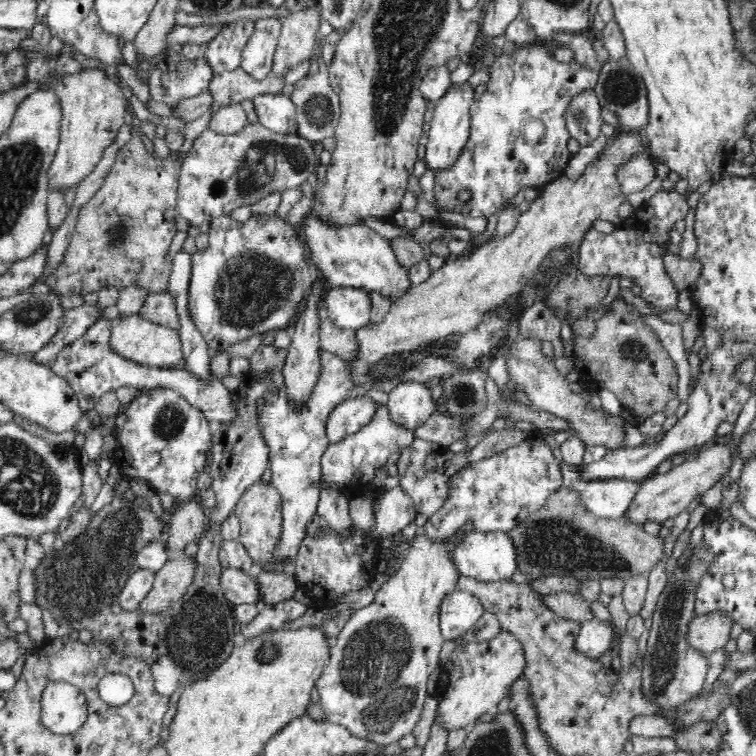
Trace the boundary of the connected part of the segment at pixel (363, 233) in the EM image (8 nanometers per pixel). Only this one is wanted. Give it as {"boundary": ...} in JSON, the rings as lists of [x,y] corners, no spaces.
{"boundary":[[[312,214],[306,216],[303,224],[312,262],[331,287],[354,287],[369,295],[378,293],[391,304],[396,304],[398,300],[408,296],[412,286],[415,286],[410,269],[400,262],[392,243],[374,229],[366,226],[346,226],[329,230],[316,223]]]}

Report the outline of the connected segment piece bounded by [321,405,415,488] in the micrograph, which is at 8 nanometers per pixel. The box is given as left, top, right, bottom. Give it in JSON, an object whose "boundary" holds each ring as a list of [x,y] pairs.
{"boundary":[[[384,405],[380,406],[374,420],[353,435],[331,443],[321,456],[321,485],[338,485],[345,488],[351,484],[368,484],[374,478],[374,472],[384,466],[390,454],[399,452],[415,439],[415,433],[406,428],[399,428],[390,420]]]}

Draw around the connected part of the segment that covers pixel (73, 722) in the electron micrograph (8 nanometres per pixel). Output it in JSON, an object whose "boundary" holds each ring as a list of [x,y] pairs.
{"boundary":[[[66,682],[44,686],[40,705],[42,722],[55,735],[77,733],[88,720],[85,693]]]}

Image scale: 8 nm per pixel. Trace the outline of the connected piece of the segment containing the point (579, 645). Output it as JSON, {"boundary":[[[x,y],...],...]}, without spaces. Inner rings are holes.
{"boundary":[[[592,617],[580,622],[580,630],[575,640],[576,648],[589,658],[598,658],[610,649],[613,639],[611,620]]]}

